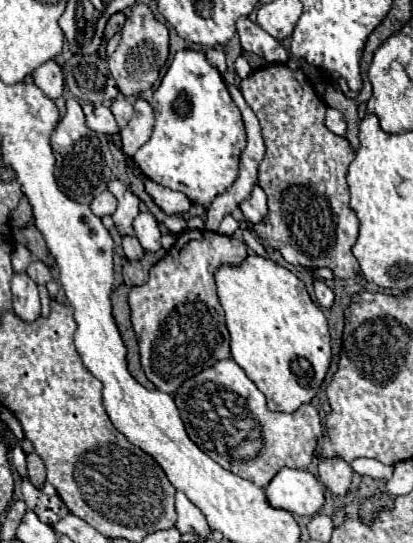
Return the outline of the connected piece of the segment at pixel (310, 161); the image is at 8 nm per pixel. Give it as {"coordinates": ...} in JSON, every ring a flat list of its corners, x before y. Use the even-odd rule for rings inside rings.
{"coordinates":[[283,63,267,65,263,69,253,71,249,77,241,81,239,89,261,123,267,147,267,153,259,165,259,185,267,193,269,215,265,225,253,227,255,235,265,239,291,265,329,267,339,279,355,277,359,265,351,253,351,247,357,239,359,221,355,213,349,209,349,189,345,183,347,169,355,153,345,137,339,137,325,127,327,105,317,97,315,89,309,85,301,71,291,71]]}

